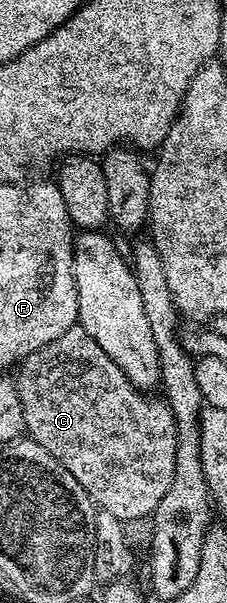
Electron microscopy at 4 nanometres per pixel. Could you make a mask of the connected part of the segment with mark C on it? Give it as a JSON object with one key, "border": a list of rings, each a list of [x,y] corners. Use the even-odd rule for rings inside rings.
{"border":[[[77,325],[68,329],[68,333],[56,337],[56,341],[48,341],[48,345],[33,351],[27,359],[22,360],[17,371],[16,382],[20,393],[20,406],[24,409],[26,435],[40,445],[44,445],[44,449],[48,449],[48,453],[52,453],[52,457],[56,457],[56,461],[60,461],[60,465],[64,465],[64,469],[68,469],[68,473],[72,473],[72,477],[76,477],[76,481],[84,485],[90,500],[101,510],[116,513],[116,517],[120,517],[123,521],[142,519],[145,515],[146,518],[153,516],[164,493],[168,493],[168,485],[172,485],[172,473],[176,465],[176,421],[165,398],[150,399],[154,397],[134,387],[132,381],[128,381],[128,377],[120,373],[120,365],[116,365],[116,361],[112,361],[112,357],[108,357],[108,353],[104,353],[104,349],[100,349],[100,345],[96,345],[96,341],[92,341],[92,337],[88,337],[88,333],[84,333],[84,329]]]}

